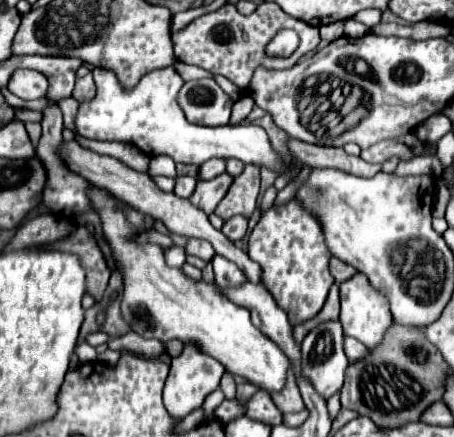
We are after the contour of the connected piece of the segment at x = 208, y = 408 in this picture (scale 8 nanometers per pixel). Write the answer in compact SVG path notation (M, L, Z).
M217 388L215 392L211 392L207 398L205 398L205 402L203 402L203 410L205 410L205 420L209 420L209 418L213 418L213 410L223 402L223 392L221 392L221 388Z

